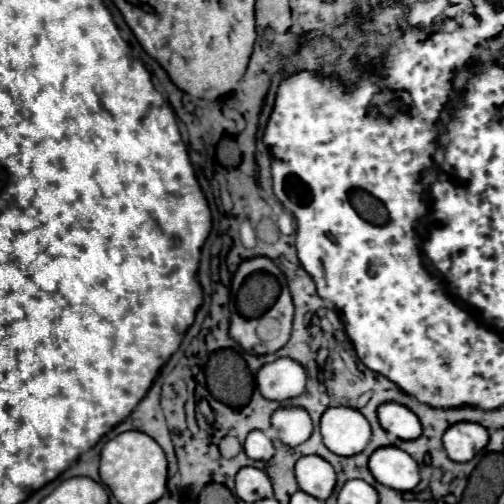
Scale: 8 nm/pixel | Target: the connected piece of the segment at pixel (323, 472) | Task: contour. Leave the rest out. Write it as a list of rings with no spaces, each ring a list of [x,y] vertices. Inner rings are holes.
[[[302,456],[296,462],[296,480],[302,492],[326,500],[336,486],[336,472],[320,456]]]

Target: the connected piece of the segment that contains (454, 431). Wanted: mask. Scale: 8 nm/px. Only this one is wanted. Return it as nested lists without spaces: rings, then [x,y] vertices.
[[[458,422],[444,434],[444,450],[454,462],[468,462],[488,444],[488,430],[476,422]]]

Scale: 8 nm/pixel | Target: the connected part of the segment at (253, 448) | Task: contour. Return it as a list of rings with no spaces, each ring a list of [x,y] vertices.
[[[252,430],[244,442],[244,452],[252,460],[264,460],[266,462],[274,456],[274,446],[272,446],[272,440],[264,432]]]

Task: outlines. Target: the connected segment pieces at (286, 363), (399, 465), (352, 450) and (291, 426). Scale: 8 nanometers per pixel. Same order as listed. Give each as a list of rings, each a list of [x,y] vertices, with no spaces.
[[[278,358],[260,368],[256,374],[256,388],[266,400],[290,400],[304,392],[306,372],[300,364],[288,358]]]
[[[378,448],[370,456],[370,472],[380,484],[400,492],[408,492],[420,482],[416,462],[400,448]]]
[[[328,408],[322,414],[320,432],[328,450],[338,456],[354,456],[368,446],[370,424],[352,408]]]
[[[280,408],[272,416],[272,426],[282,444],[296,448],[312,434],[312,420],[304,408]]]

